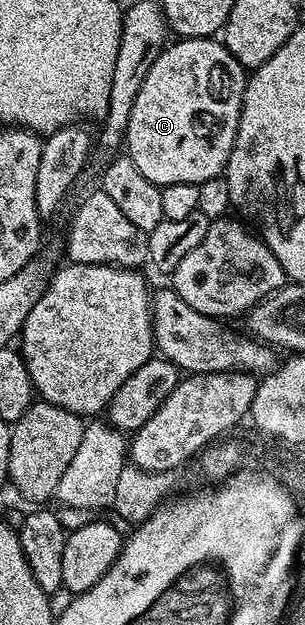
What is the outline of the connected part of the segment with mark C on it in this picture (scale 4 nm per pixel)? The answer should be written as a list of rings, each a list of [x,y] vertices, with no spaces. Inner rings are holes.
[[[216,38],[170,42],[149,68],[139,88],[124,150],[147,181],[163,188],[176,183],[199,184],[224,172],[243,105],[247,68]]]

